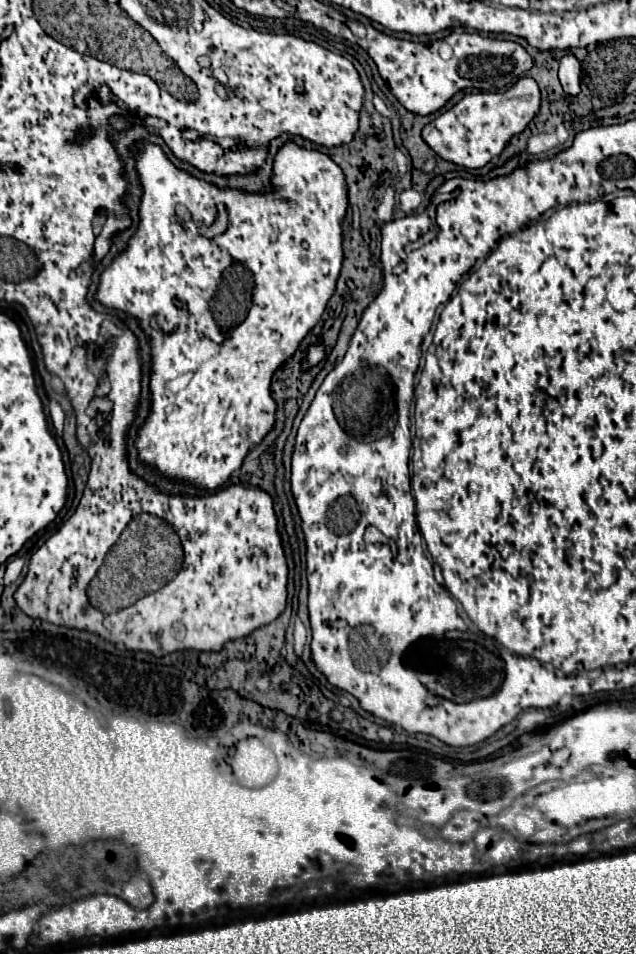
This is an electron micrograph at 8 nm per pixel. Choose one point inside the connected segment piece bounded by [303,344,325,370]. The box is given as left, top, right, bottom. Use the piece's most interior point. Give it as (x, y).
(315, 353)

